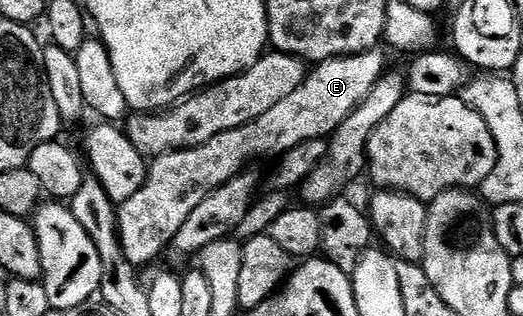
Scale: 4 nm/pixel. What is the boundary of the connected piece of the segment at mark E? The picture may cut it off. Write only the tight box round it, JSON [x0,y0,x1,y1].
[117,49,388,269]

